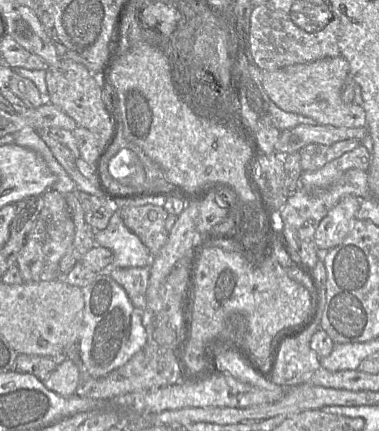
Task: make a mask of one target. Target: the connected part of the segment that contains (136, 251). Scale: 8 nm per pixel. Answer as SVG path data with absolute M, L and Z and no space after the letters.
M118 209L104 230L95 231L95 245L110 249L114 255L111 264L97 274L109 274L117 268L151 266L152 254L140 238L123 222Z

